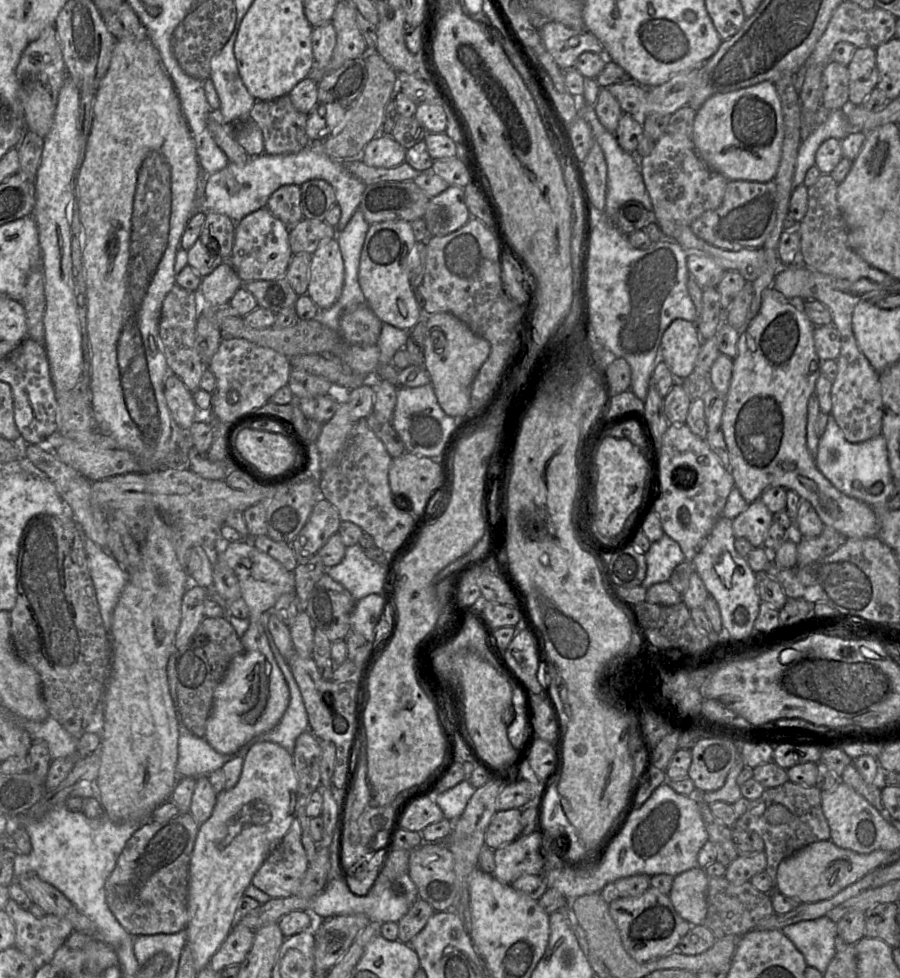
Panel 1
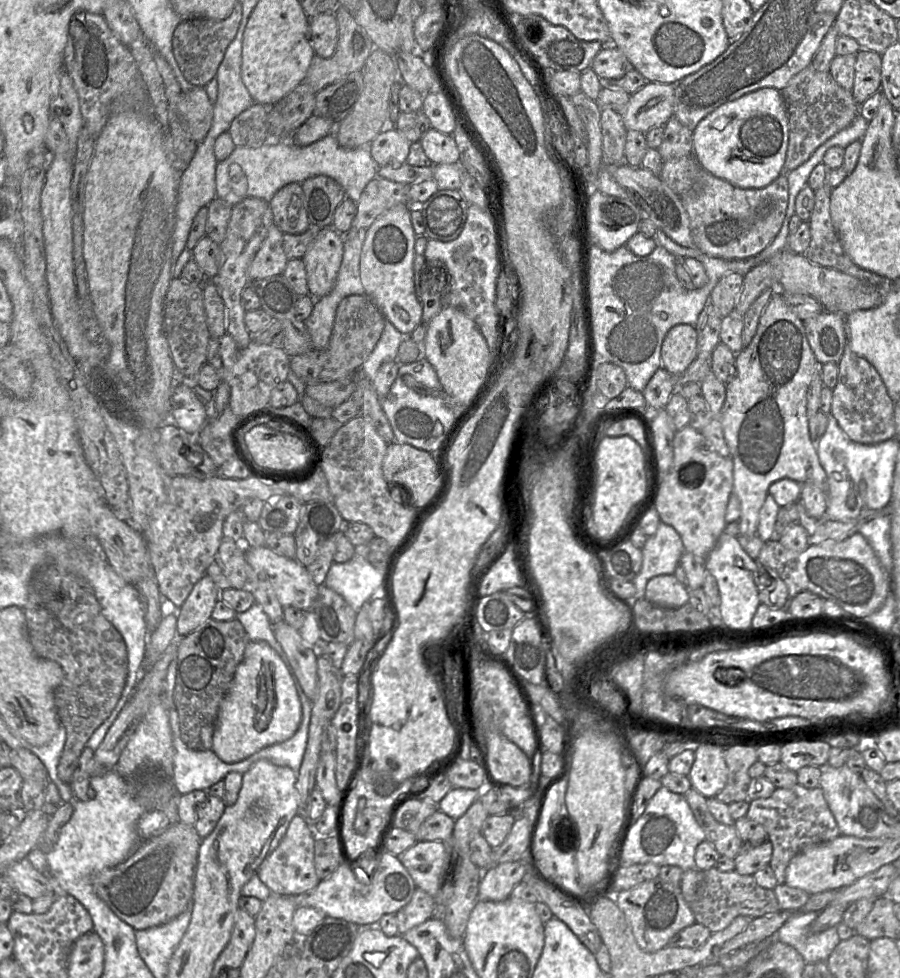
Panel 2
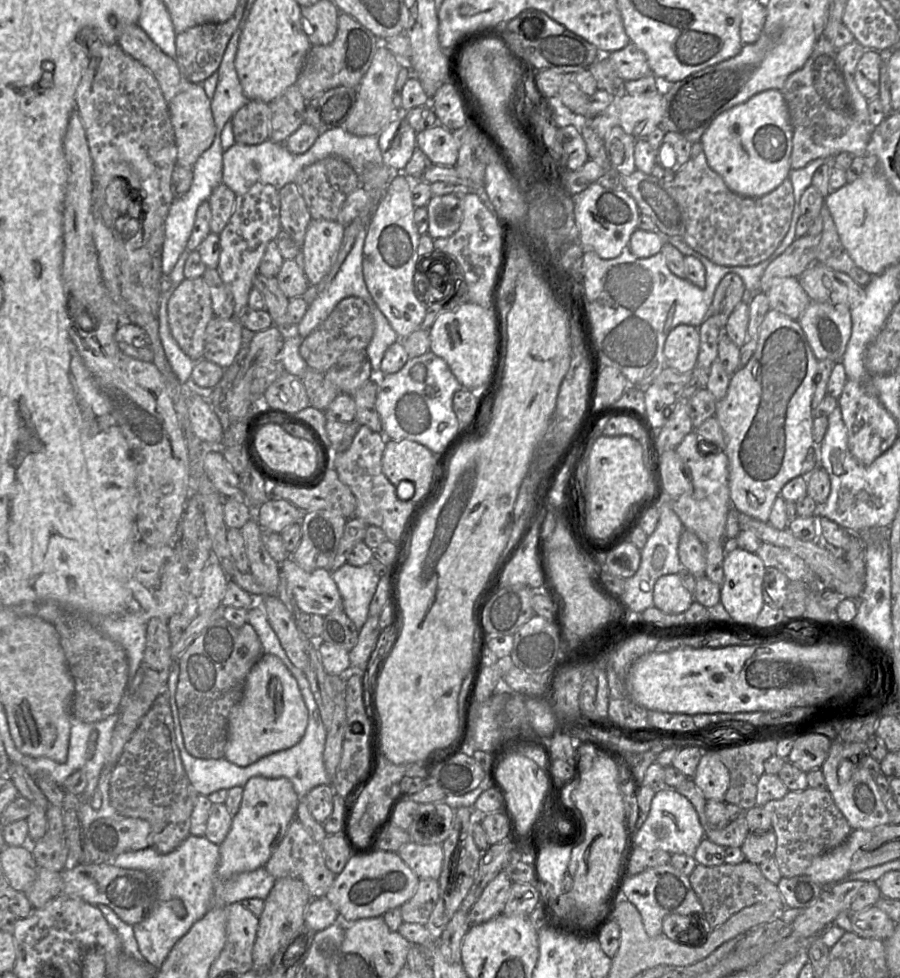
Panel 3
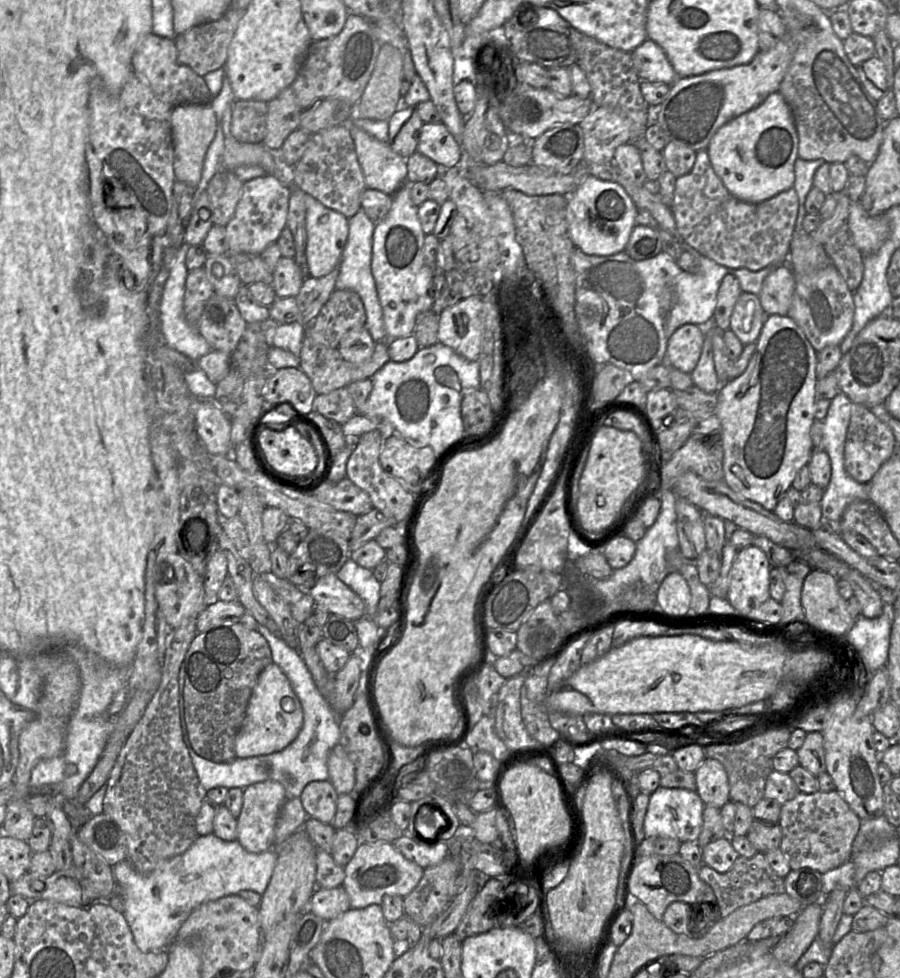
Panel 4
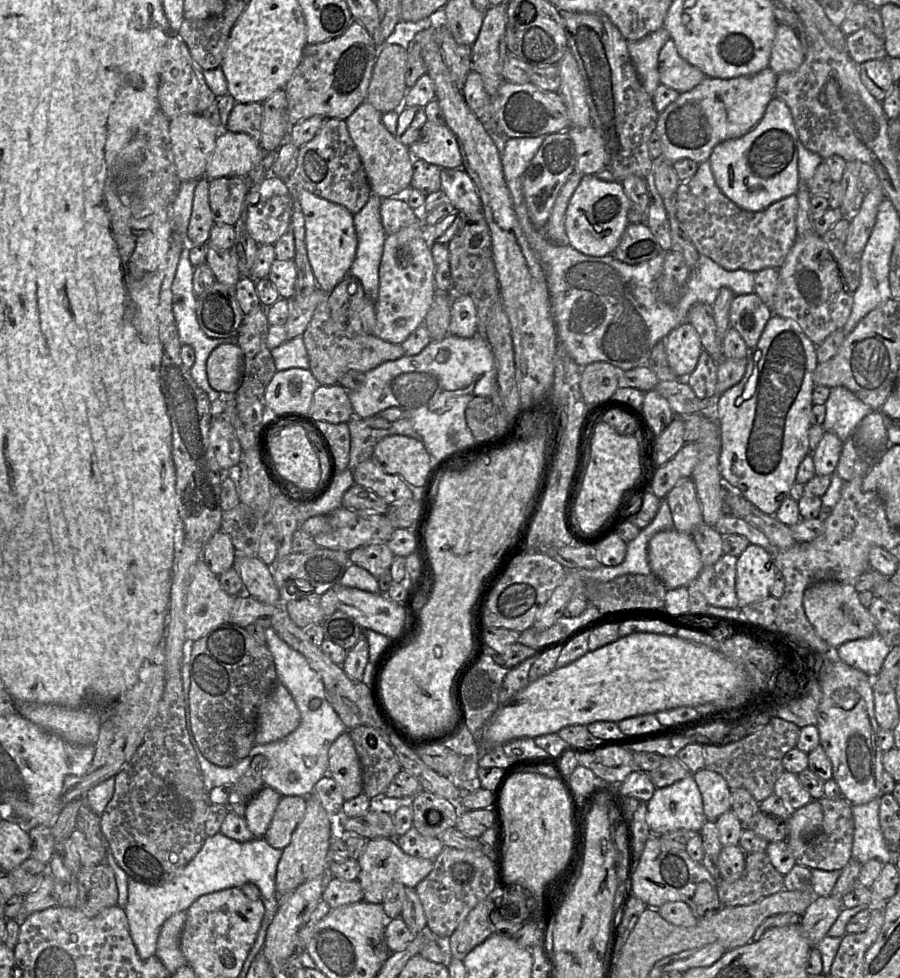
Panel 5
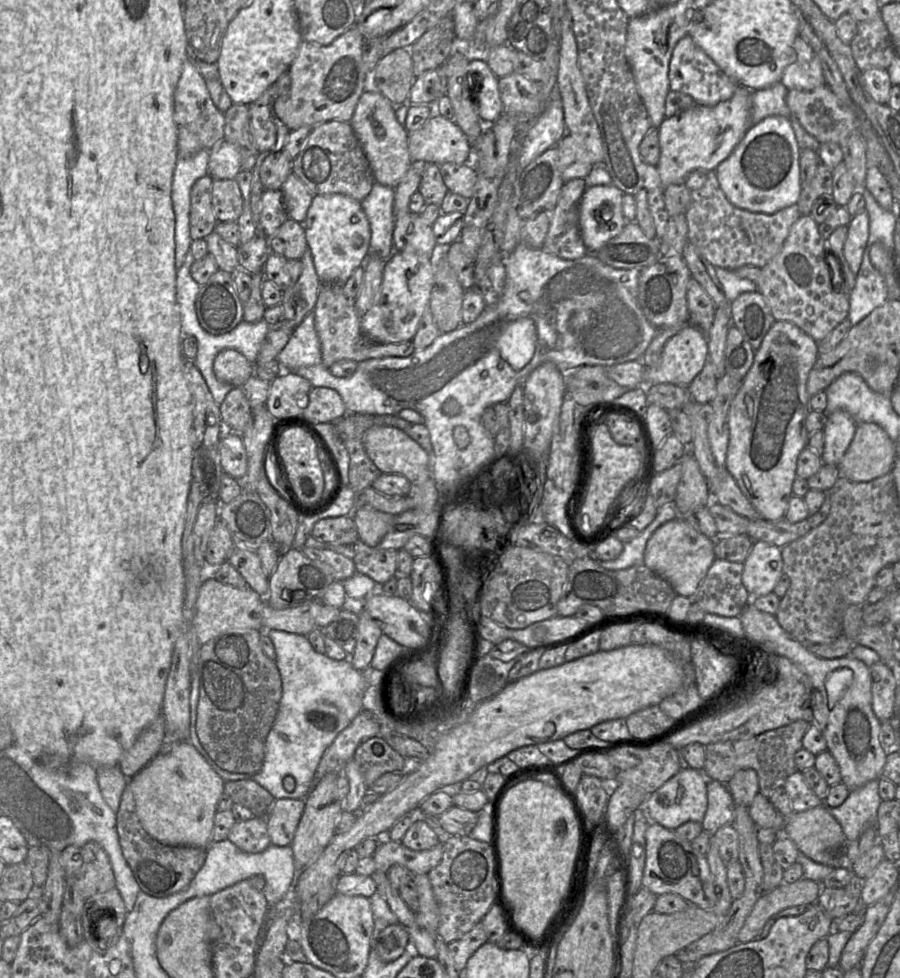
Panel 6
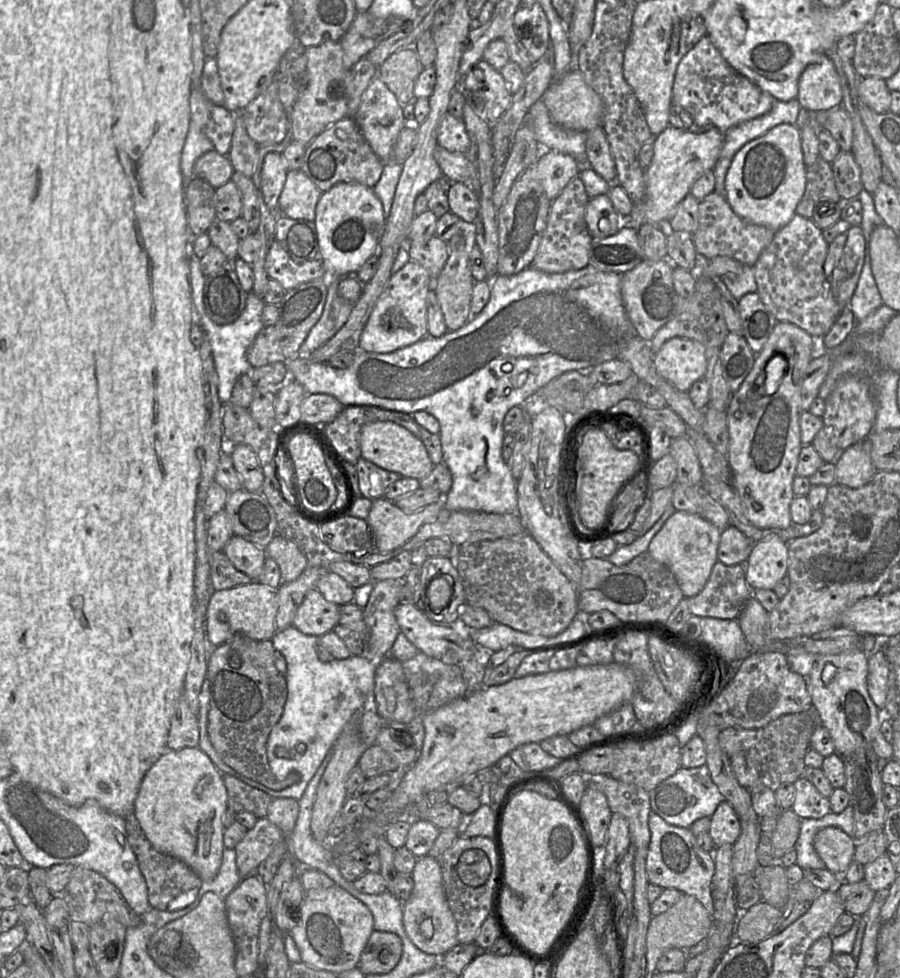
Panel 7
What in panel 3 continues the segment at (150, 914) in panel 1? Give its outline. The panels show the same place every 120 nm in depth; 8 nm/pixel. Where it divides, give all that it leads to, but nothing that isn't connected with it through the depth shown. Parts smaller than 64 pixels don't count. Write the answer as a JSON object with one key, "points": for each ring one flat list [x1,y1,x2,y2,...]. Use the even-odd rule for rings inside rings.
{"points":[[109,862,69,864,60,872,61,894,79,897,90,904,108,906,123,922,133,926,150,912,157,896,155,877,143,870,125,869]]}

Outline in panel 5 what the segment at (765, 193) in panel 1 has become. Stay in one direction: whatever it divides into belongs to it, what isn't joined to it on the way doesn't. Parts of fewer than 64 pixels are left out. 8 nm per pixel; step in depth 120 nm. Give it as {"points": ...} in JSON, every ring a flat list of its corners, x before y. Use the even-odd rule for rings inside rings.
{"points":[[709,160,699,164,692,178,679,184,676,200,676,219,697,251,726,270,759,272,765,268,780,268,797,238,798,199,796,194,774,202,762,211,744,210,732,202,717,186]]}

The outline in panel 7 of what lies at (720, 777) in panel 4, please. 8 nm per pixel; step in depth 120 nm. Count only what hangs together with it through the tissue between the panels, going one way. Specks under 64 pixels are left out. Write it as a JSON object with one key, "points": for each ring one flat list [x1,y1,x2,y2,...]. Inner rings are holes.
{"points":[[723,800,711,816,711,824,708,830,714,848,724,844,732,844,737,841,740,833,740,819,733,807,726,800]]}

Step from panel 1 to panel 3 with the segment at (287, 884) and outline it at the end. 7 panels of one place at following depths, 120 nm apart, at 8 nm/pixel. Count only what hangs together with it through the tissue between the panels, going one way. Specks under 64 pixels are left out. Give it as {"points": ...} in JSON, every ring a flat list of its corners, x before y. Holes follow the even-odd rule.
{"points":[[296,817,290,822,284,838,271,854,264,867,275,879,285,877,300,879,307,887,312,898,324,897,336,878,336,875,325,864,325,857,320,843,312,838]]}

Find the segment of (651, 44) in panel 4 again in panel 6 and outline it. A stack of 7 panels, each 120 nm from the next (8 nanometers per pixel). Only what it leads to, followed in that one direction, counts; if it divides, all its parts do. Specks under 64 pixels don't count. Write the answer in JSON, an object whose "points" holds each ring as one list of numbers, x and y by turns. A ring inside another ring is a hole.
{"points":[[688,35,678,41,672,52,668,78,670,90,689,95,697,104,705,106,729,100,738,87]]}

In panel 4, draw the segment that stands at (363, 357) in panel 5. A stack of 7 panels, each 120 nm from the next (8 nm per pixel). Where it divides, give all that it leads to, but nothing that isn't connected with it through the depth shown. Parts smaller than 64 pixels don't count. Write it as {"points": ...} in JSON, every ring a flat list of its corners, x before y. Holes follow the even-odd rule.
{"points":[[306,329,300,353,299,368,311,380,316,394,321,395,328,394,338,388,347,387,353,382,371,378,389,361,390,357,387,341,375,342,374,352,368,360,362,363,352,363,341,356,338,348,328,348,322,344,316,343,310,336,308,329]]}

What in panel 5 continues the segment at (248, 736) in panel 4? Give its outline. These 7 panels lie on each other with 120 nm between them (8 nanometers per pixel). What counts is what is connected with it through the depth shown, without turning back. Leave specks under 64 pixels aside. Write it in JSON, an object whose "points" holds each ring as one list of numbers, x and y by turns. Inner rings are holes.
{"points":[[281,683,262,702,257,716,255,745,264,745,284,739,300,724,296,703]]}

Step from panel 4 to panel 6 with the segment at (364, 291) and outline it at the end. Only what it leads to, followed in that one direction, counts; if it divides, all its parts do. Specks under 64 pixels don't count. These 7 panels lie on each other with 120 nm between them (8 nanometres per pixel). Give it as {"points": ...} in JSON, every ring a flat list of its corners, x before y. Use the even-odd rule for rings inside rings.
{"points":[[374,182,370,193,361,201,369,221,370,255,388,259,395,251,393,245,395,187]]}

